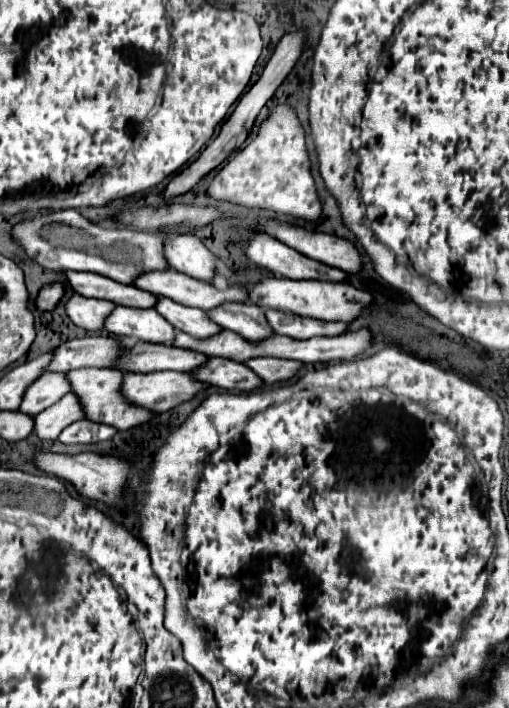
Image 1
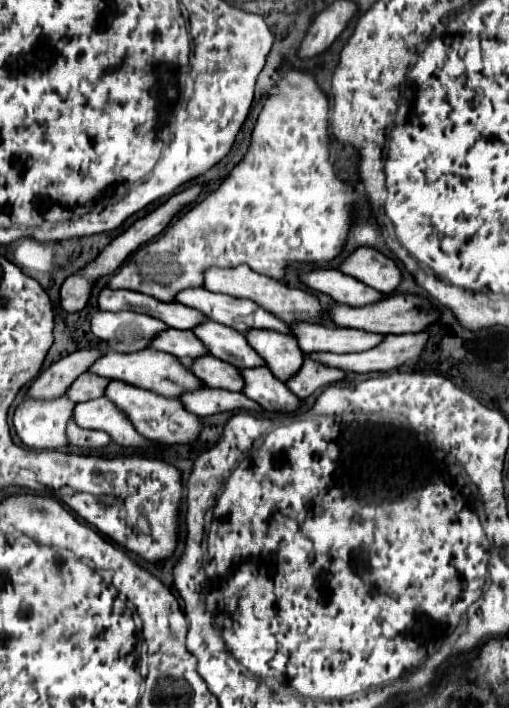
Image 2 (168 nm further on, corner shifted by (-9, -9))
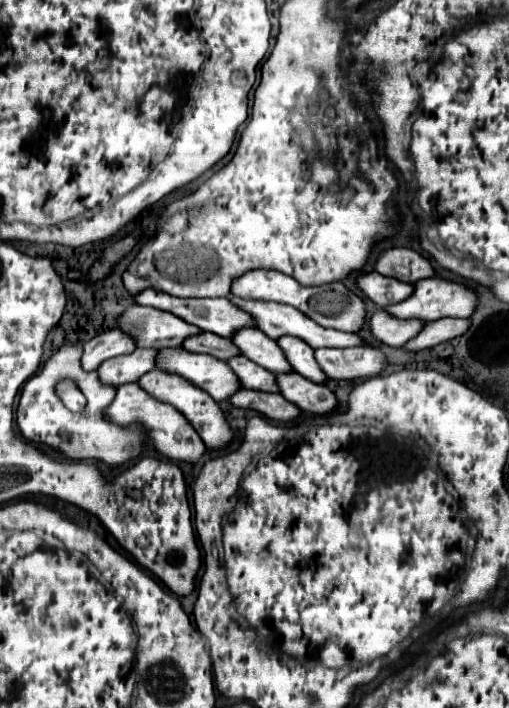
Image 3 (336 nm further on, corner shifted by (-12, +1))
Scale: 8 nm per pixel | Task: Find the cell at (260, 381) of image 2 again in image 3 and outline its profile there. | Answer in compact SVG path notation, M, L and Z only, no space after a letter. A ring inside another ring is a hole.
M286 373L276 375L282 395L298 405L304 413L312 415L330 415L338 409L340 401L334 391L330 391L326 385L318 385L308 381L306 377L298 373Z

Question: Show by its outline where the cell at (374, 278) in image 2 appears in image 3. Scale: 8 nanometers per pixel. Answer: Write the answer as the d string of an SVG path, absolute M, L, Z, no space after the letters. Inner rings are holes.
M406 247L384 251L376 263L376 271L380 271L386 277L404 281L404 283L416 283L420 279L436 275L434 267L424 255L412 249L406 249Z

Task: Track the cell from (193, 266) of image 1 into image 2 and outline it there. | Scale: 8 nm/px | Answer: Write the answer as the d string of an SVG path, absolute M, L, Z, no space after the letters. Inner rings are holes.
M239 265L235 269L233 267L229 267L229 269L209 267L209 269L203 271L203 287L213 291L213 293L225 293L225 295L231 295L231 297L253 299L255 303L259 303L261 307L269 309L273 315L277 315L285 323L303 321L303 319L319 321L319 317L321 317L321 305L319 305L319 301L313 295L309 295L307 291L301 291L301 289L291 289L291 287L279 283L273 277L255 273L247 265Z

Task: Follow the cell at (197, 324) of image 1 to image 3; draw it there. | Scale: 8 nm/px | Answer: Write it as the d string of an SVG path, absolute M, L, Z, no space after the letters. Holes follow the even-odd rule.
M240 329L234 337L232 337L234 345L242 351L242 355L246 355L250 361L262 365L264 369L272 371L272 373L292 373L292 365L288 363L284 351L280 349L280 345L276 341L272 341L268 335L264 335L262 331L256 329Z

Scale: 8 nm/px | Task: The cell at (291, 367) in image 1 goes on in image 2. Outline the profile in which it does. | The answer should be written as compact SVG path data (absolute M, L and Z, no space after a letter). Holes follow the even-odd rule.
M305 359L301 369L293 377L289 377L285 381L285 385L299 399L305 399L311 393L315 393L319 387L325 387L325 385L331 385L335 381L341 381L343 377L345 377L345 373L339 371L339 369L325 367L321 363L313 363L311 359Z

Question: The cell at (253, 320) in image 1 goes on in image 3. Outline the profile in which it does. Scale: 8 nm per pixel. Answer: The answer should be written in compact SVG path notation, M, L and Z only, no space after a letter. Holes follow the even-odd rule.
M280 337L278 345L284 349L286 359L292 363L296 373L304 375L306 379L310 379L314 383L326 383L328 381L328 377L324 375L324 371L318 365L318 361L314 357L314 349L310 345L306 345L298 337Z

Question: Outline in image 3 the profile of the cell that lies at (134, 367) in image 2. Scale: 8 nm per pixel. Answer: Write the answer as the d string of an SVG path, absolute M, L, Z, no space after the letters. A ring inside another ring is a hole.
M162 349L158 355L158 369L178 373L212 395L214 401L230 401L232 393L240 391L240 381L226 361L210 355L190 353L186 349Z

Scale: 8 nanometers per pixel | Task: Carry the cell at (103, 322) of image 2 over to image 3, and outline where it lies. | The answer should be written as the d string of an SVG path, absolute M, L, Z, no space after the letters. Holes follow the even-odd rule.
M134 305L128 311L124 311L124 315L118 321L118 327L126 329L126 333L136 337L138 347L150 349L182 347L182 343L188 337L200 335L202 331L172 313L140 305Z

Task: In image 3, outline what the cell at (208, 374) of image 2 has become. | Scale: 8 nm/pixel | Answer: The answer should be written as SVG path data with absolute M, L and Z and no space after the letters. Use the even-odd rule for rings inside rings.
M244 355L234 357L232 361L228 361L228 365L234 369L234 373L238 375L238 379L240 379L240 383L242 383L244 389L280 393L278 383L276 383L276 375L270 373L268 369L252 363L252 361L246 359Z

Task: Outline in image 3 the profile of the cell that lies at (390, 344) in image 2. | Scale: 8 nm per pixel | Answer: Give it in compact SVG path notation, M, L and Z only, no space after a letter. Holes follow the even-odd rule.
M438 319L438 321L432 321L422 329L422 333L418 337L408 341L404 345L404 349L420 351L426 347L434 347L438 343L450 341L454 337L464 335L470 329L470 323L472 323L470 319Z

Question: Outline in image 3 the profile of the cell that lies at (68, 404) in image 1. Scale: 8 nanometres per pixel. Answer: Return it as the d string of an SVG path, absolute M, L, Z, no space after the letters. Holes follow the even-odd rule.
M126 383L126 385L118 387L116 399L108 407L106 417L122 427L128 427L132 423L142 423L144 429L148 427L150 441L156 445L156 449L164 457L168 457L172 461L186 461L190 465L196 465L200 461L200 457L206 453L206 447L204 447L200 435L196 433L196 429L190 425L190 421L176 407L150 397L138 383Z

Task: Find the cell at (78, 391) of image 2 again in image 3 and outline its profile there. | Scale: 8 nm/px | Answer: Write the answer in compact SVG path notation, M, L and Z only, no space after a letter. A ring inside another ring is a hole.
M136 349L130 355L120 355L104 361L98 367L98 375L102 383L108 385L124 385L138 381L144 373L156 369L156 349Z

